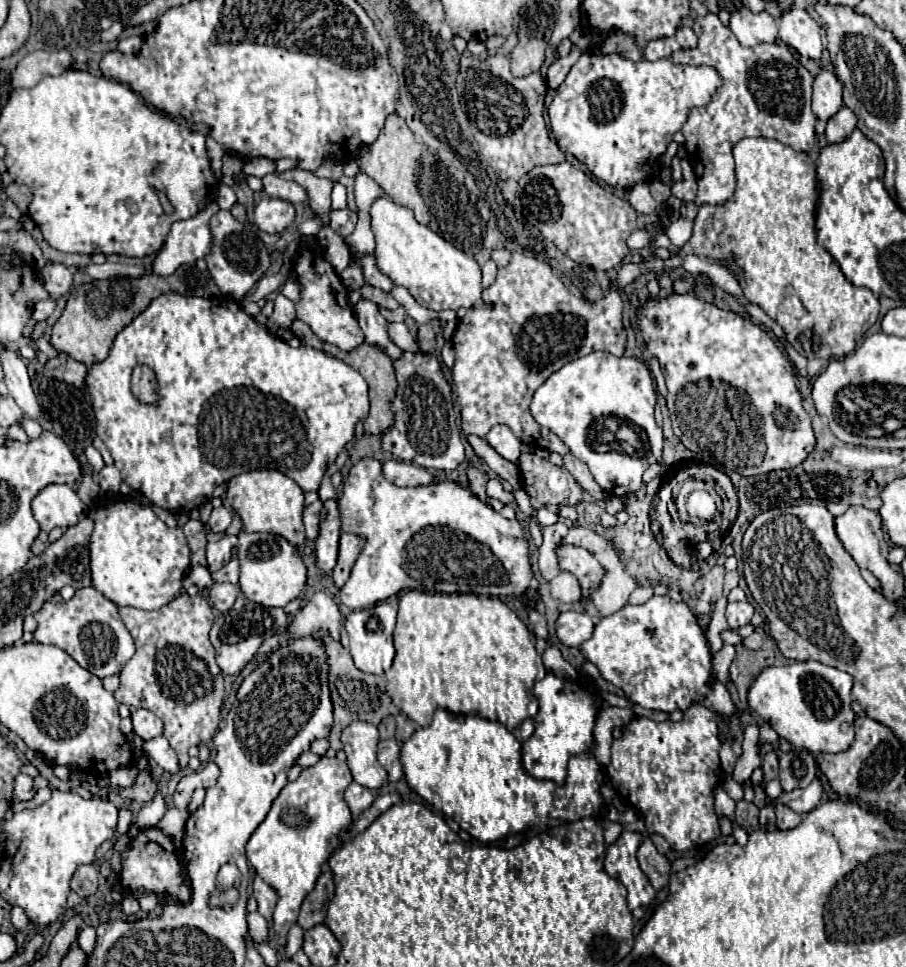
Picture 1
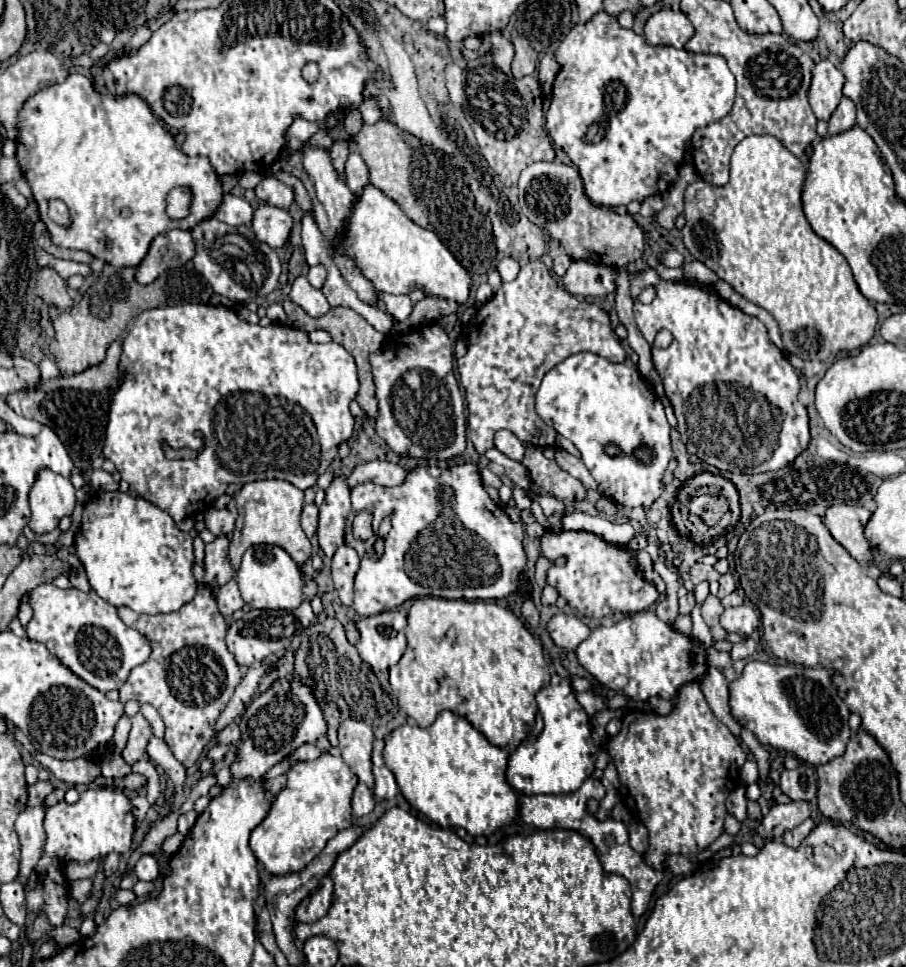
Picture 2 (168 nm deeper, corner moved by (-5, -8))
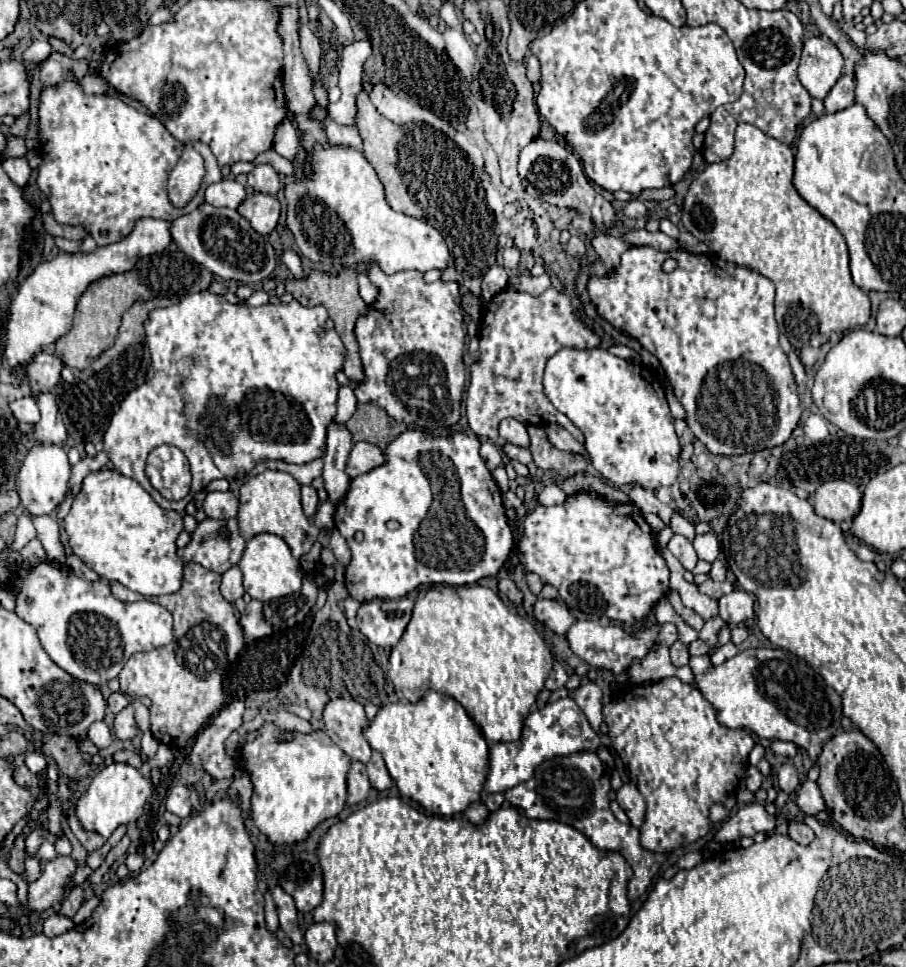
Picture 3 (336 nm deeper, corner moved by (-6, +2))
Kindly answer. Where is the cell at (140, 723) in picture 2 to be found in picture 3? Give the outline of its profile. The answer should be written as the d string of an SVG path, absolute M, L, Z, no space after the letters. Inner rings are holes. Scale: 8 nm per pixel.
M127 706L123 712L119 712L115 716L115 726L113 726L113 732L119 740L131 740L135 738L137 734L137 722L135 722L135 716L133 716L133 706Z

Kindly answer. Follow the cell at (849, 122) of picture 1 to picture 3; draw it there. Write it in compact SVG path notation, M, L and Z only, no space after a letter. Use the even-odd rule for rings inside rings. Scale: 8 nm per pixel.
M843 74L839 82L831 88L831 94L823 100L829 114L835 114L839 110L849 108L855 102L855 78L853 74Z

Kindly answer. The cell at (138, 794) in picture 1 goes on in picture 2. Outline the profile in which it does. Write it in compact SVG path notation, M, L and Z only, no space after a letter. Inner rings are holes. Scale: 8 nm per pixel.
M130 772L130 774L126 774L124 778L118 778L118 780L116 780L116 786L122 788L122 790L128 790L128 792L132 792L132 790L140 790L142 786L146 786L146 778L140 776L140 774Z

